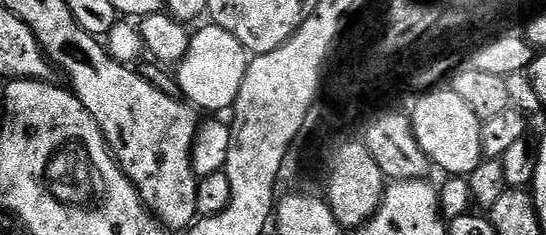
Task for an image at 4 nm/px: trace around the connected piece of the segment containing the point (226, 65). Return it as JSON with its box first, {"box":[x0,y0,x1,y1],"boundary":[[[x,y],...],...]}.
{"box":[175,23,249,112],"boundary":[[[207,23],[190,38],[187,55],[175,69],[175,80],[180,94],[202,112],[230,110],[237,101],[239,87],[249,62],[249,54],[230,32]]]}

